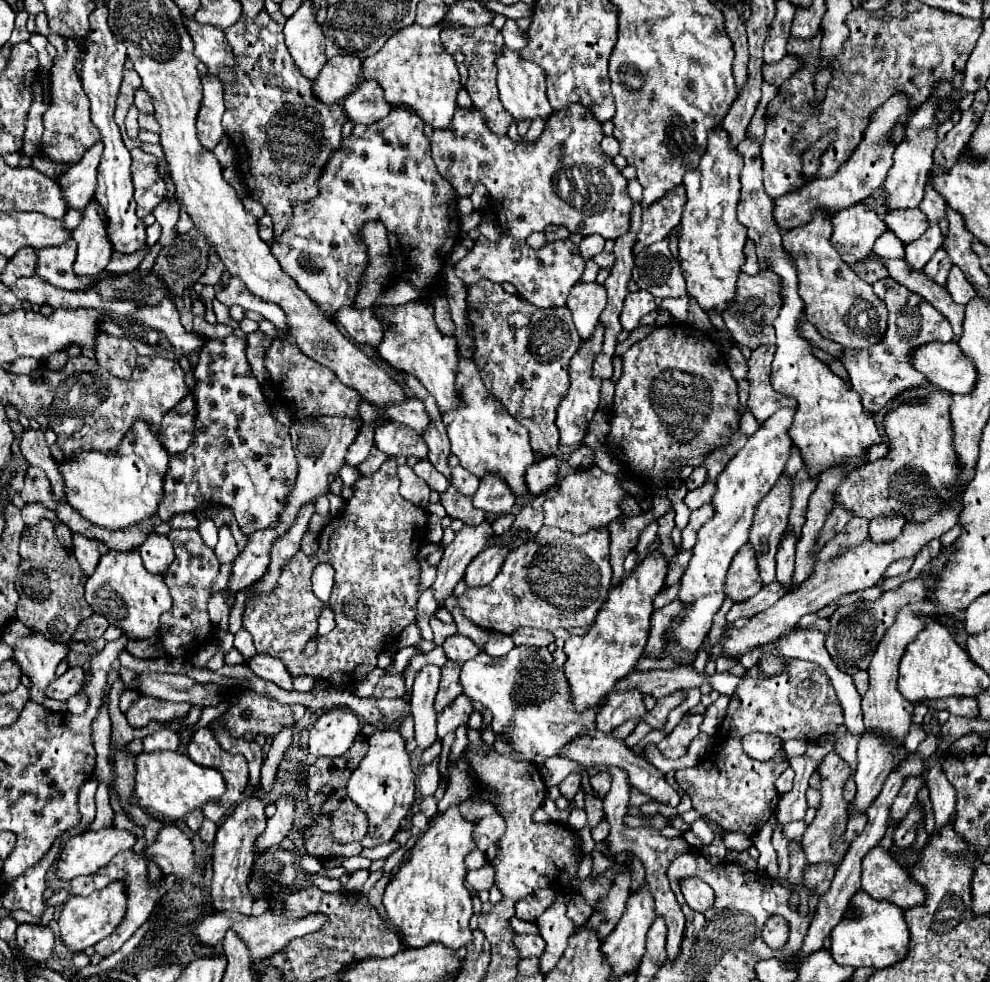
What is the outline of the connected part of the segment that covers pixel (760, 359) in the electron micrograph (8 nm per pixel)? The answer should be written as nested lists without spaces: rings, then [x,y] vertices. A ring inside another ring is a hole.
[[[764,345],[752,351],[748,359],[748,383],[750,383],[750,397],[748,409],[758,423],[764,423],[774,411],[782,407],[794,407],[792,399],[784,399],[784,395],[776,395],[770,385],[770,363],[774,355],[774,345]]]

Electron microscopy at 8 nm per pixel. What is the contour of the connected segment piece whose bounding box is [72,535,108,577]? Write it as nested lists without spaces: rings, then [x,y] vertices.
[[[72,535],[72,539],[74,539],[72,553],[80,563],[84,577],[90,577],[100,561],[100,557],[108,551],[108,547],[104,547],[104,543],[96,543],[96,539],[84,539],[82,535]]]

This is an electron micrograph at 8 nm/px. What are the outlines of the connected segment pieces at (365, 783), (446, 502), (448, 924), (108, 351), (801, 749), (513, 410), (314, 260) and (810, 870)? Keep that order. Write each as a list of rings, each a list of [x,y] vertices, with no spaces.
[[[380,729],[368,737],[368,753],[360,761],[358,769],[348,781],[350,799],[368,815],[368,835],[360,841],[362,847],[376,847],[388,843],[398,831],[402,819],[410,813],[412,803],[416,801],[416,775],[412,773],[408,751],[404,739],[394,729]]]
[[[448,487],[440,495],[440,503],[444,505],[450,519],[460,519],[464,525],[470,525],[470,527],[480,525],[486,517],[484,511],[476,511],[472,507],[472,499],[464,499],[454,487]]]
[[[458,805],[450,807],[444,815],[436,815],[432,819],[432,829],[412,849],[410,861],[402,863],[398,875],[388,883],[382,901],[386,909],[386,923],[396,929],[400,943],[404,947],[426,947],[430,943],[442,943],[444,947],[458,951],[460,947],[466,947],[472,941],[472,931],[468,927],[468,921],[474,911],[472,911],[472,897],[464,885],[466,879],[464,857],[476,847],[472,839],[472,831],[474,831],[474,823],[466,821],[460,815]]]
[[[98,333],[94,339],[94,353],[100,367],[120,379],[128,379],[136,367],[136,349],[128,339]]]
[[[788,741],[784,745],[784,751],[786,751],[788,757],[800,757],[800,755],[806,753],[806,745],[808,743],[804,743],[804,741]]]
[[[476,283],[476,287],[468,289],[468,321],[472,325],[476,351],[474,351],[474,363],[480,369],[480,377],[496,399],[504,403],[506,411],[522,423],[530,433],[530,445],[532,451],[554,455],[558,449],[558,427],[556,427],[556,411],[564,395],[568,393],[568,365],[572,355],[580,349],[578,331],[572,323],[572,315],[568,307],[552,307],[552,309],[538,309],[530,303],[524,303],[518,295],[508,295],[502,285],[498,283]]]
[[[394,107],[384,119],[372,123],[364,137],[342,137],[340,147],[332,153],[318,181],[318,197],[310,201],[292,201],[292,221],[284,233],[270,243],[270,251],[278,259],[280,267],[298,283],[298,287],[314,301],[314,305],[328,319],[336,319],[336,311],[352,307],[362,283],[362,273],[368,263],[364,243],[360,243],[360,227],[368,221],[382,221],[388,231],[388,243],[392,251],[392,281],[408,281],[422,293],[438,285],[442,267],[448,253],[460,237],[460,215],[456,209],[458,195],[452,185],[438,173],[432,155],[430,141],[424,135],[424,123],[420,117],[406,109]]]
[[[820,863],[818,867],[806,867],[804,883],[810,891],[816,891],[820,897],[820,895],[824,895],[824,891],[828,891],[828,887],[834,879],[834,873],[836,873],[836,867],[826,865],[826,863]]]

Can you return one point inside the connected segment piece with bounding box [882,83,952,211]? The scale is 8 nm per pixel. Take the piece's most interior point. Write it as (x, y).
(904, 187)

